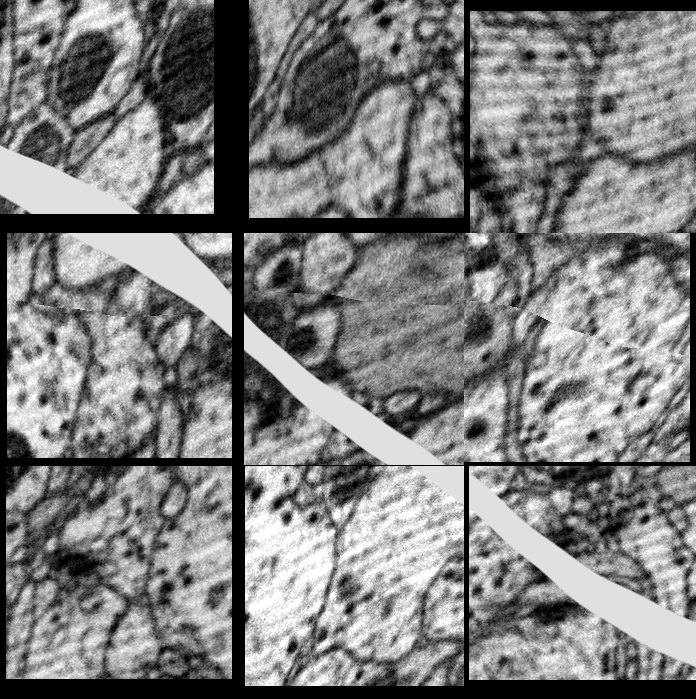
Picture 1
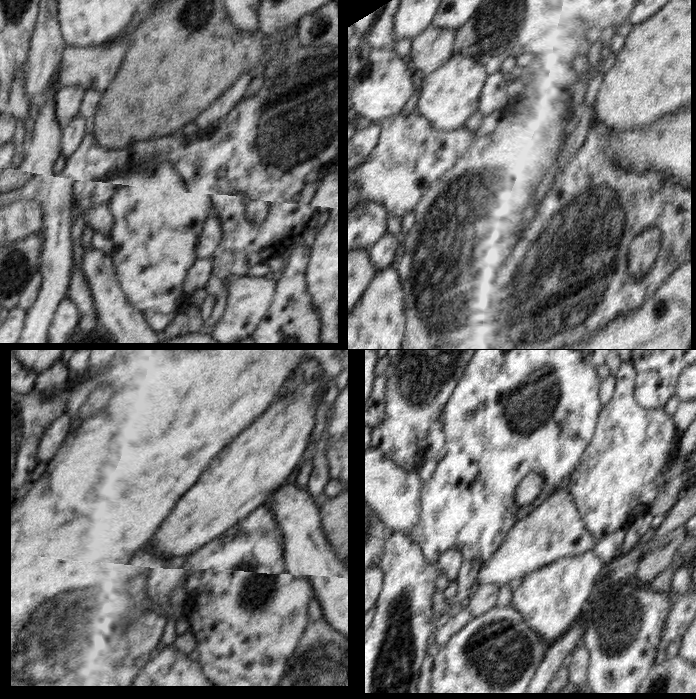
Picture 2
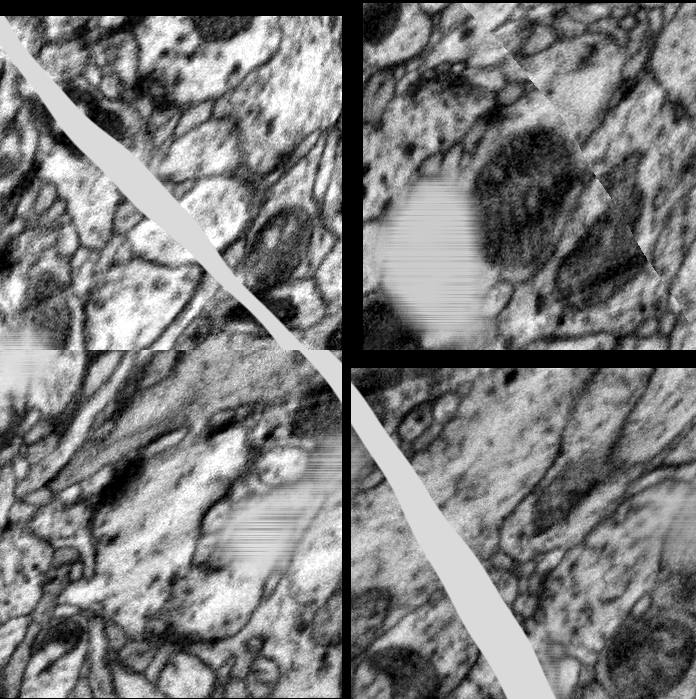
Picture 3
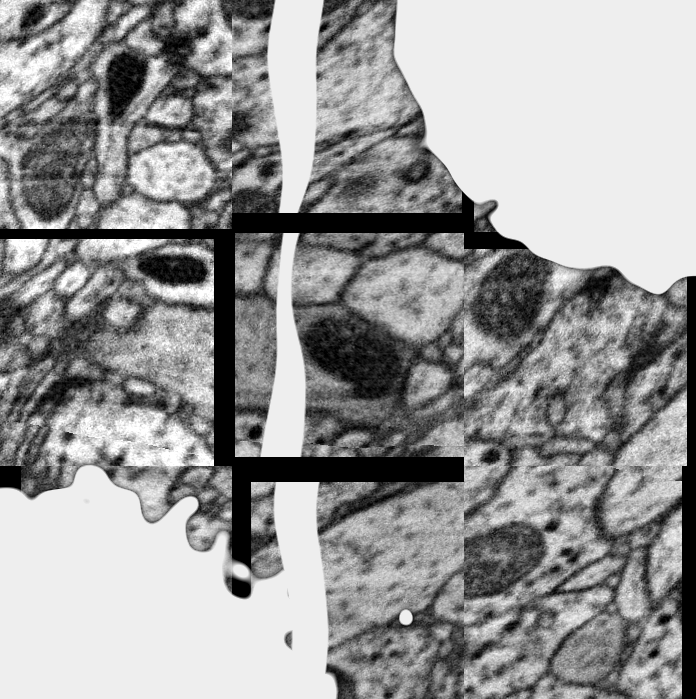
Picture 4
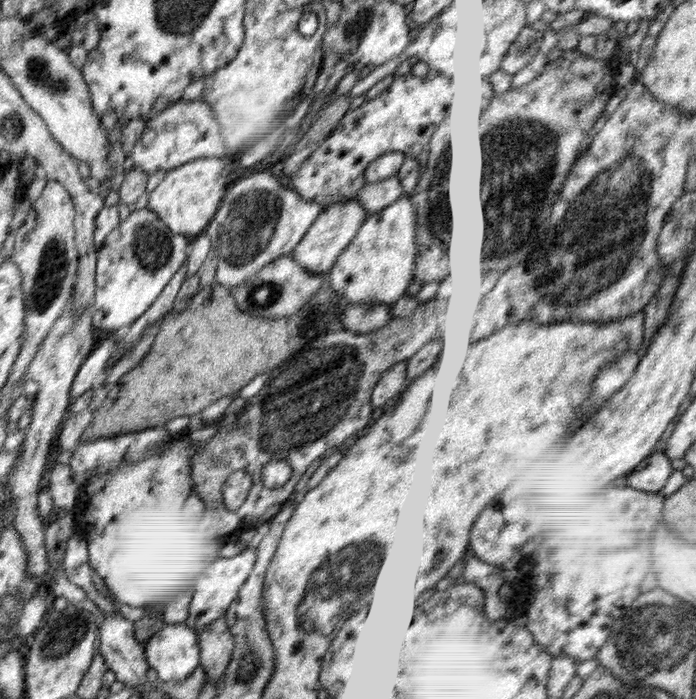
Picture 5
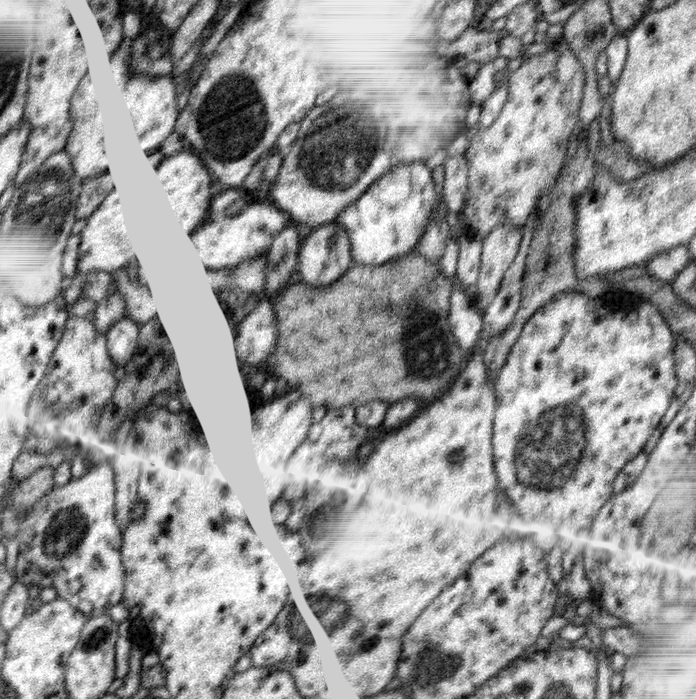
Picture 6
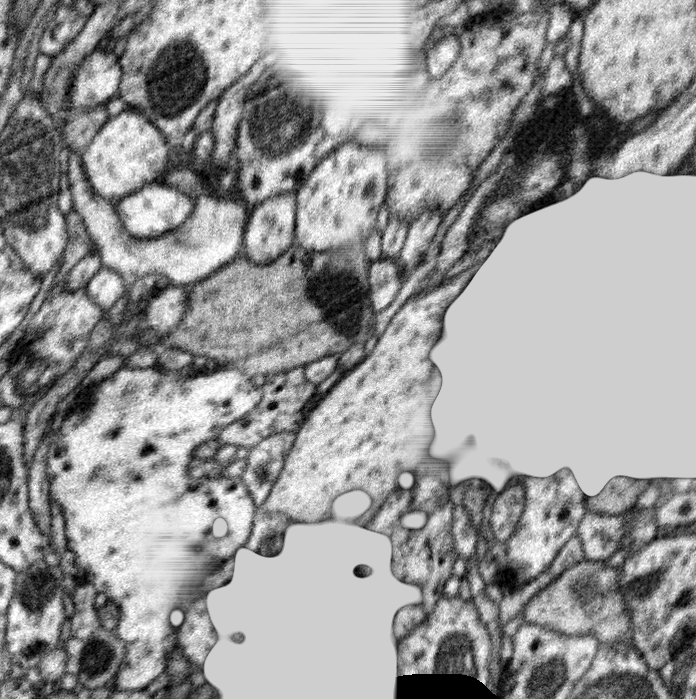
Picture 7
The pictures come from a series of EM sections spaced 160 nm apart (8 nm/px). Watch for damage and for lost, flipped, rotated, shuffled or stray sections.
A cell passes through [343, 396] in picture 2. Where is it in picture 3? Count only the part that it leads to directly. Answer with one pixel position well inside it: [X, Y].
[695, 445]

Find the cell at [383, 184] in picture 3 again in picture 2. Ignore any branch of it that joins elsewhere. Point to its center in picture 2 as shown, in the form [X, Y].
[411, 155]

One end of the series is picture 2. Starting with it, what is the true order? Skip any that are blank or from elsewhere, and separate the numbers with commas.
2, 5, 3, 4, 7, 6, 1

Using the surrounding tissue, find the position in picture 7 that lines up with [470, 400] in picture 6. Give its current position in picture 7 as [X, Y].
[404, 352]

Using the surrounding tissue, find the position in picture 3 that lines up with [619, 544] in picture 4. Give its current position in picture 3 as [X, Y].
[691, 424]

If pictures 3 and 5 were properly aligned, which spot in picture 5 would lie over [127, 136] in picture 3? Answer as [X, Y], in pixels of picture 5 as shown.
[105, 119]

